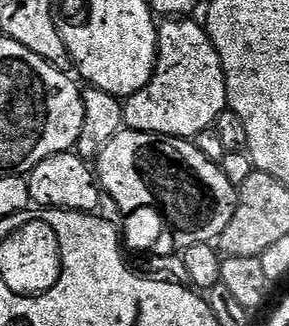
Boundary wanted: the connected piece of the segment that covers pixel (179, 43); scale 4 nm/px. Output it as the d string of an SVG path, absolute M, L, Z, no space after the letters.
M169 17L157 29L157 69L147 86L124 100L125 127L148 135L164 135L170 139L196 140L199 133L210 130L229 107L225 70L208 30L189 17Z

